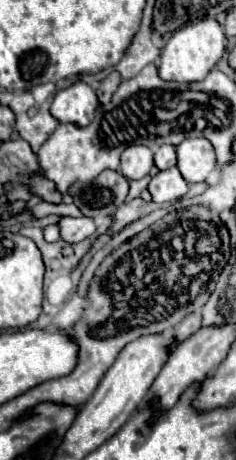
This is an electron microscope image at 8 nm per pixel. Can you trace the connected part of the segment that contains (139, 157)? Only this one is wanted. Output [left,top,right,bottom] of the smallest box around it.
[120,146,154,180]

